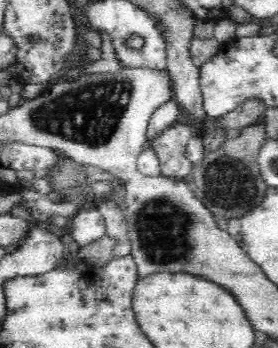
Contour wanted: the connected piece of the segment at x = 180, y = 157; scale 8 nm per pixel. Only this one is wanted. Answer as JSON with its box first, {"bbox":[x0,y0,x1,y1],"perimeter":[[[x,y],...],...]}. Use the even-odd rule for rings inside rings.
{"bbox":[149,122,193,179],"perimeter":[[[175,122],[158,138],[149,142],[159,158],[163,176],[183,179],[190,174],[193,165],[187,157],[186,149],[191,138],[189,126],[183,122]]]}

